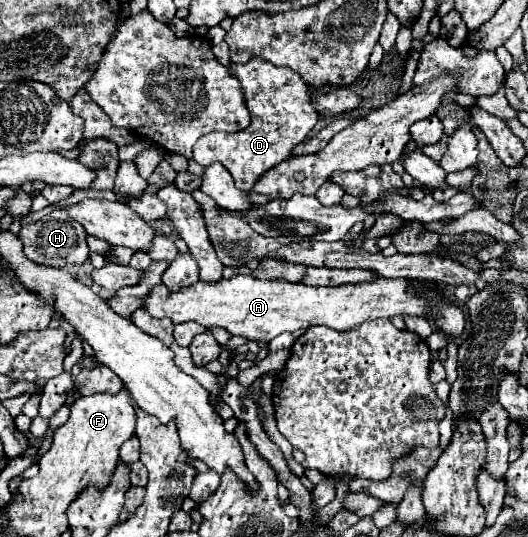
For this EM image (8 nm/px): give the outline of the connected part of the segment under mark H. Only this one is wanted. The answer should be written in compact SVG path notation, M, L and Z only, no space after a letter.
M65 210L51 212L43 220L23 226L21 232L17 234L17 238L23 242L23 252L29 260L33 260L37 264L47 264L53 268L61 268L65 264L85 264L89 258L89 248L87 248L85 236L87 236L87 232L83 230L83 226L79 222L75 222Z

